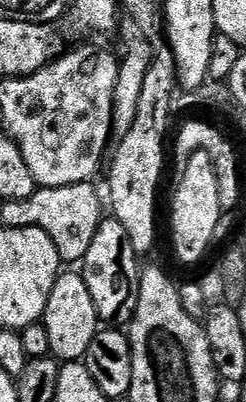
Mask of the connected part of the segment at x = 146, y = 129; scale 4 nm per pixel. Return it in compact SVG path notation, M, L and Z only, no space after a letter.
M162 42L154 48L154 58L148 66L148 72L144 77L141 87L139 102L136 109L136 120L132 124L126 137L117 141L118 150L114 154L114 162L110 166L110 200L108 196L108 208L112 211L113 219L128 230L128 238L132 242L132 250L140 258L154 248L158 240L158 183L162 180L162 167L166 164L166 152L168 156L168 144L166 148L166 111L170 108L170 99L176 93L176 75L174 55L170 45Z

